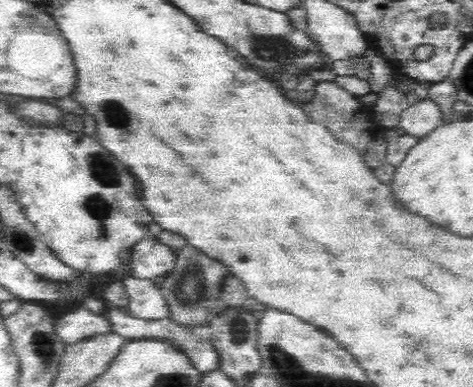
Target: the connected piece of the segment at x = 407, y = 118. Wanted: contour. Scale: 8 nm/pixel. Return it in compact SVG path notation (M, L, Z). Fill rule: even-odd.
M429 98L419 99L413 105L408 104L403 110L398 124L398 132L422 138L426 133L444 123L443 106Z

